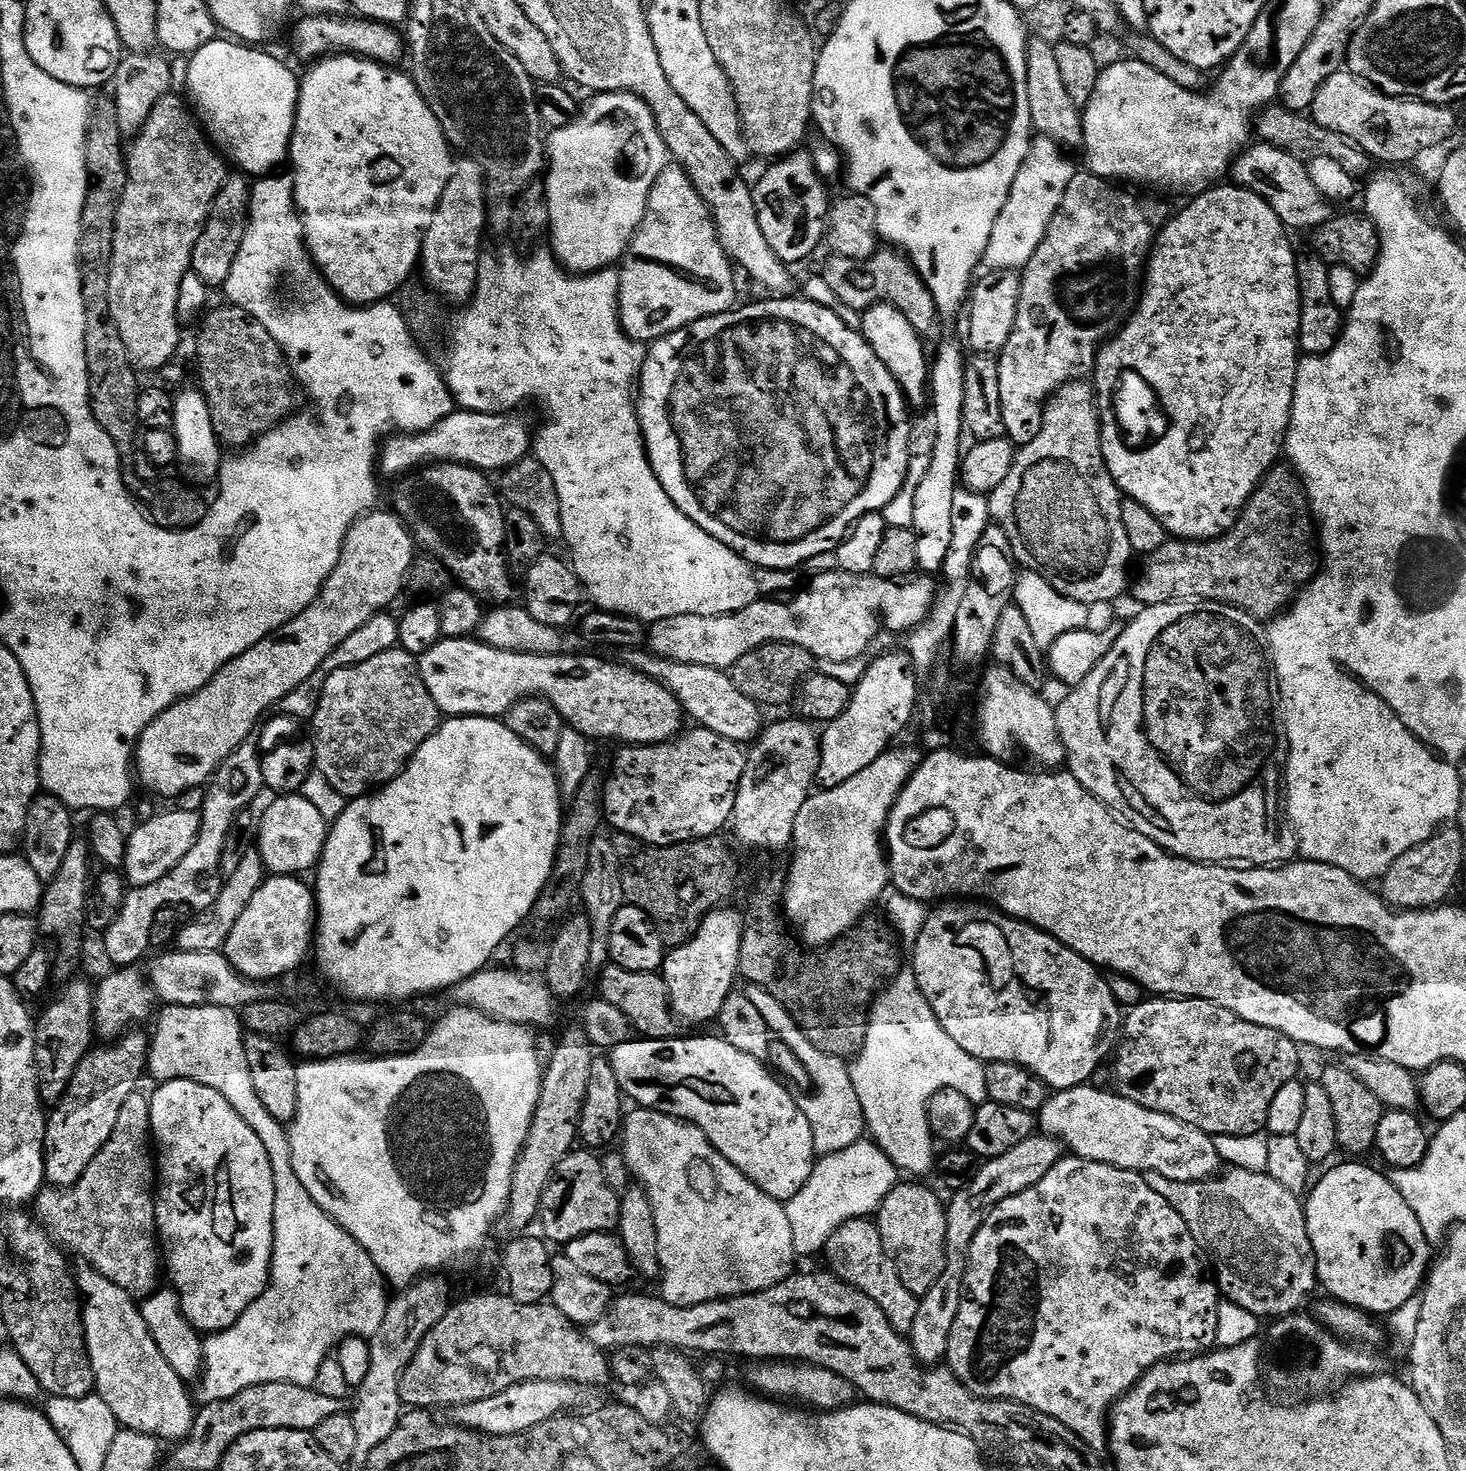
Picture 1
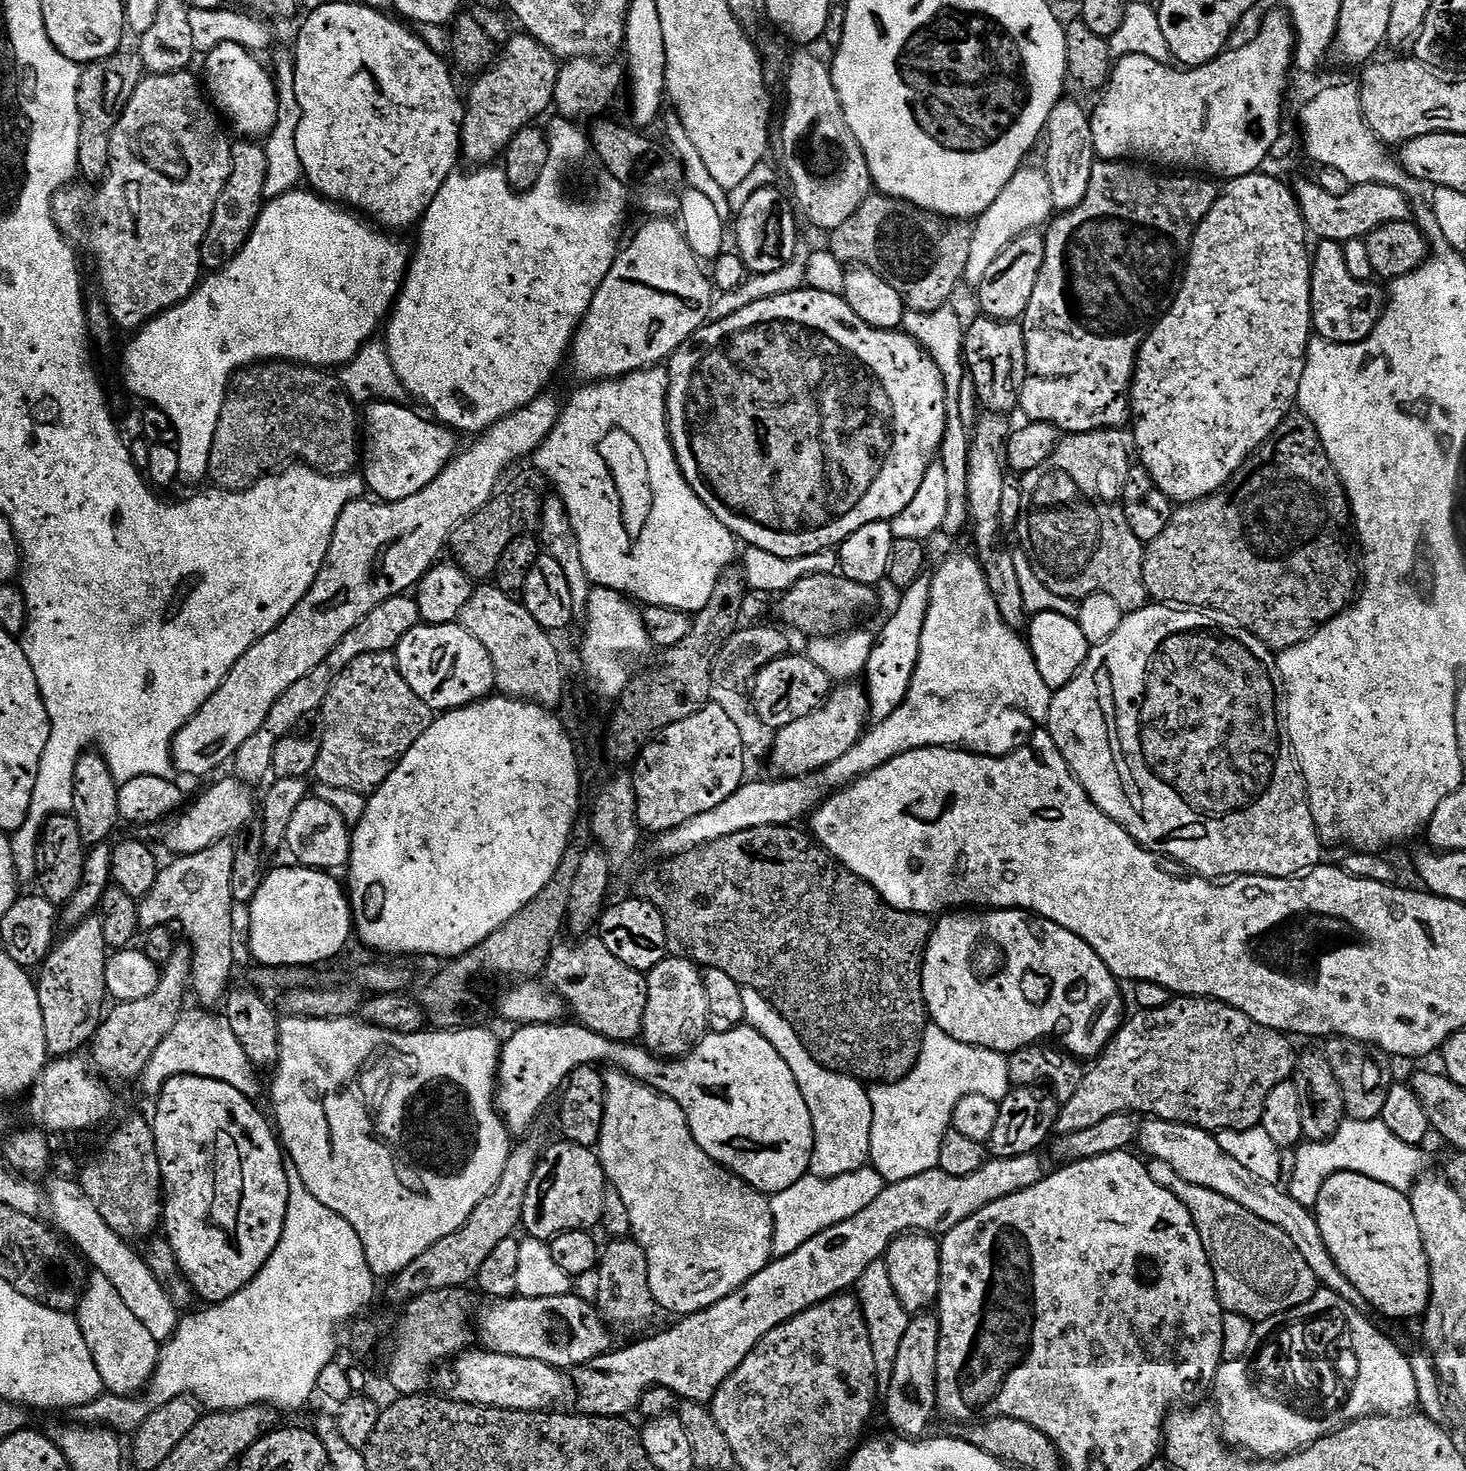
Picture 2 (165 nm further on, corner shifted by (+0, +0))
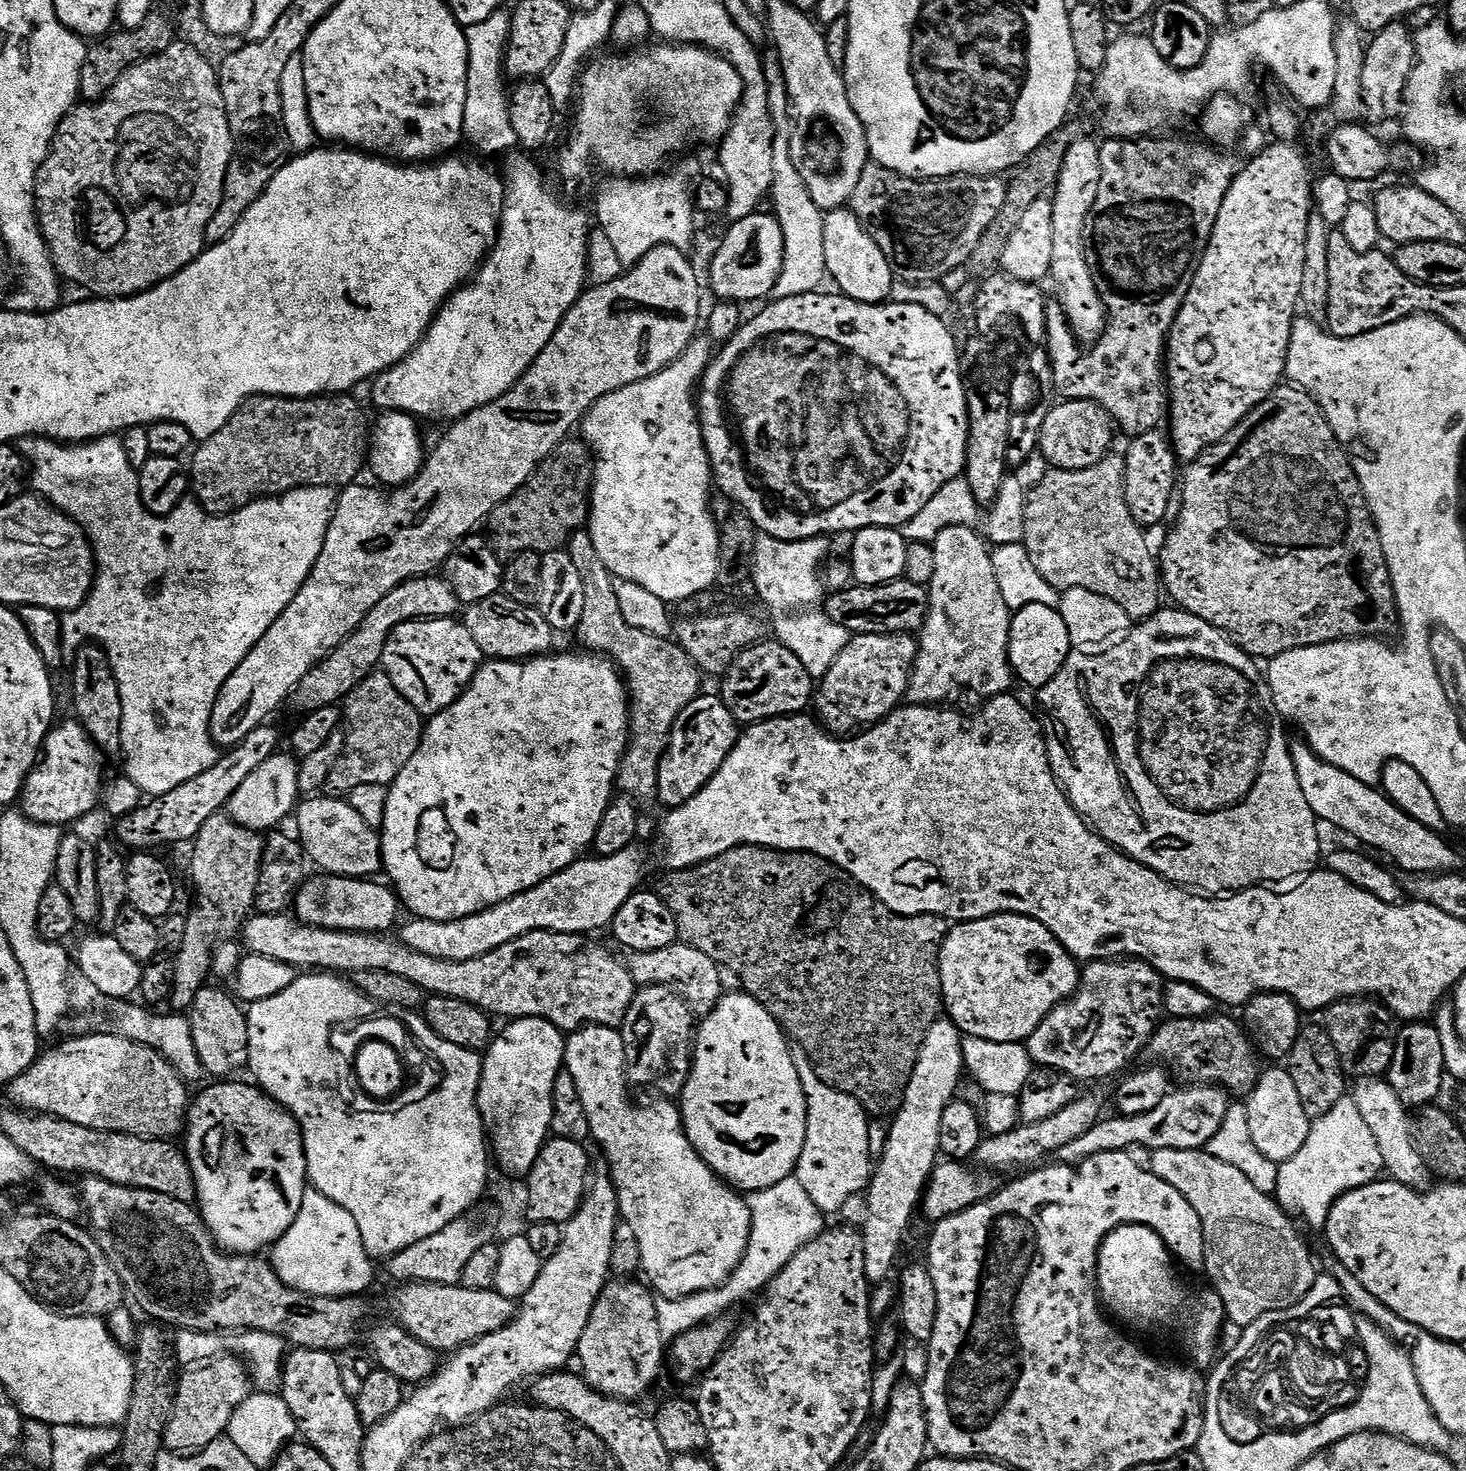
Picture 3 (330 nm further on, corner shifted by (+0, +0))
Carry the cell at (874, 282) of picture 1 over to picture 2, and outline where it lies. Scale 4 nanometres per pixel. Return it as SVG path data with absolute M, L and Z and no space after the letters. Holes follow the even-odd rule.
M873 194L866 198L866 202L862 202L856 213L842 222L842 226L831 229L828 251L842 265L869 268L890 282L890 286L898 290L907 311L932 312L947 305L955 288L962 284L973 231L971 223L937 216L935 212L927 212L924 208L893 196Z

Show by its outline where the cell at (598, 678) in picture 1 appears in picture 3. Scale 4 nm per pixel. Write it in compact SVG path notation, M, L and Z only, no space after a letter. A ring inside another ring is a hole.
M441 618L439 620L411 620L398 626L386 642L382 670L394 682L398 694L406 698L420 711L421 716L431 718L437 712L446 710L468 687L474 674L480 669L482 654L478 650L478 642L470 638L470 630L456 618Z

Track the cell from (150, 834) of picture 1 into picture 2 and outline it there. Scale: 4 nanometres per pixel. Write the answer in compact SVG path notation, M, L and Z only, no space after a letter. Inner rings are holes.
M229 778L212 784L200 797L196 804L189 803L171 821L168 833L164 836L164 844L176 856L189 856L198 854L198 850L206 850L218 842L229 839L239 828L247 829L248 823L253 823L258 812L258 800L252 797L253 789L244 784L241 780ZM177 819L177 820L176 820ZM176 820L176 821L175 821Z

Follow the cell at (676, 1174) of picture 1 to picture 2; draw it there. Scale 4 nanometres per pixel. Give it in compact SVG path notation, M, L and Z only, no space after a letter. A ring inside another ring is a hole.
M608 1070L603 1073L604 1079L604 1117L602 1118L602 1132L598 1145L598 1155L600 1165L604 1167L605 1181L611 1187L622 1194L622 1202L626 1202L626 1210L630 1214L630 1226L632 1227L631 1235L637 1244L642 1246L646 1252L646 1262L648 1263L648 1277L650 1278L650 1290L656 1299L657 1309L673 1312L673 1317L683 1318L706 1310L714 1306L722 1298L734 1294L754 1274L758 1274L773 1259L772 1255L772 1238L774 1236L774 1224L772 1218L772 1202L765 1193L759 1192L756 1188L751 1188L745 1180L738 1178L727 1168L714 1162L698 1142L694 1142L694 1134L690 1130L690 1122L686 1122L686 1114L678 1102L674 1102L670 1097L663 1096L660 1092L646 1087L645 1084L639 1084L636 1080L625 1076L623 1072Z

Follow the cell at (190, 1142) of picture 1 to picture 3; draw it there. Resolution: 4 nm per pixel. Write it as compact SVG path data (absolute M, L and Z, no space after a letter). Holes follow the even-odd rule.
M212 1082L205 1092L195 1093L194 1099L189 1103L186 1113L186 1133L188 1137L182 1143L182 1151L188 1158L188 1165L192 1171L192 1177L196 1183L196 1199L200 1217L204 1220L204 1225L212 1231L212 1238L220 1245L223 1251L237 1256L254 1256L271 1249L273 1244L277 1244L282 1238L282 1234L286 1234L286 1230L290 1230L290 1226L294 1222L294 1218L298 1218L298 1210L302 1210L302 1198L304 1197L304 1189L309 1187L308 1178L308 1159L306 1158L306 1150L304 1149L304 1133L300 1131L300 1124L283 1108L278 1101L272 1096L267 1096L264 1089L255 1083L248 1084L232 1084L236 1082Z

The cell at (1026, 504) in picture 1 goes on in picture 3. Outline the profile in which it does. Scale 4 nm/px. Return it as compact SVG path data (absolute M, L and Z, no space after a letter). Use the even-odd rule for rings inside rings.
M1109 454L1102 458L1102 462L1098 462L1094 466L1090 466L1086 470L1074 470L1071 472L1070 470L1048 470L1045 471L1045 476L1041 478L1040 481L1037 482L1036 485L1031 485L1030 491L1027 493L1026 499L1024 501L1024 539L1022 541L1025 548L1028 549L1028 553L1030 554L1030 562L1034 562L1034 567L1038 570L1038 574L1042 574L1042 578L1046 578L1046 582L1050 582L1050 586L1054 586L1055 588L1059 588L1061 590L1067 590L1069 588L1081 588L1082 590L1090 590L1094 594L1102 594L1106 598L1110 598L1114 602L1118 602L1118 606L1122 606L1126 610L1126 614L1129 618L1132 619L1133 622L1139 622L1141 620L1147 620L1148 617L1155 614L1155 612L1161 611L1162 603L1160 604L1160 596L1162 597L1162 577L1160 574L1160 569L1158 567L1157 557L1154 555L1154 552L1151 552L1148 549L1148 540L1146 537L1145 529L1141 528L1140 525L1134 522L1134 518L1130 514L1130 506L1126 506L1126 494L1124 493L1124 456L1118 454Z

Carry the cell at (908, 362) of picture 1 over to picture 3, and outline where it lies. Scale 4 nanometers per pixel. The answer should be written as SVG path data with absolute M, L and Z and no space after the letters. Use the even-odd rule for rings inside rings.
M836 208L825 215L822 242L826 246L827 275L843 295L863 304L882 304L889 299L894 281L890 262L851 210Z

